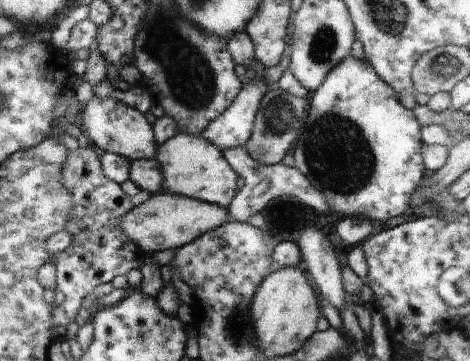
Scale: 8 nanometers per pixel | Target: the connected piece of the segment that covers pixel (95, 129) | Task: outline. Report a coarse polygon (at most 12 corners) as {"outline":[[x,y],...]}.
{"outline":[[93,95],[81,108],[93,146],[134,160],[158,147],[145,115]]}

